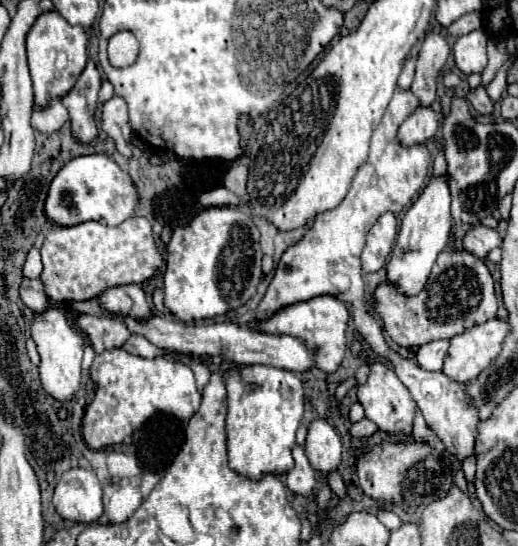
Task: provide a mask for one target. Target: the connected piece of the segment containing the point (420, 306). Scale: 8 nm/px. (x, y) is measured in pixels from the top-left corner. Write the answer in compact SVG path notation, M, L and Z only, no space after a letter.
M441 252L427 286L417 296L403 296L395 292L393 286L383 284L375 290L375 308L383 320L389 338L403 346L423 346L433 340L453 338L477 324L483 324L497 316L497 298L493 288L493 278L479 258L467 252Z

